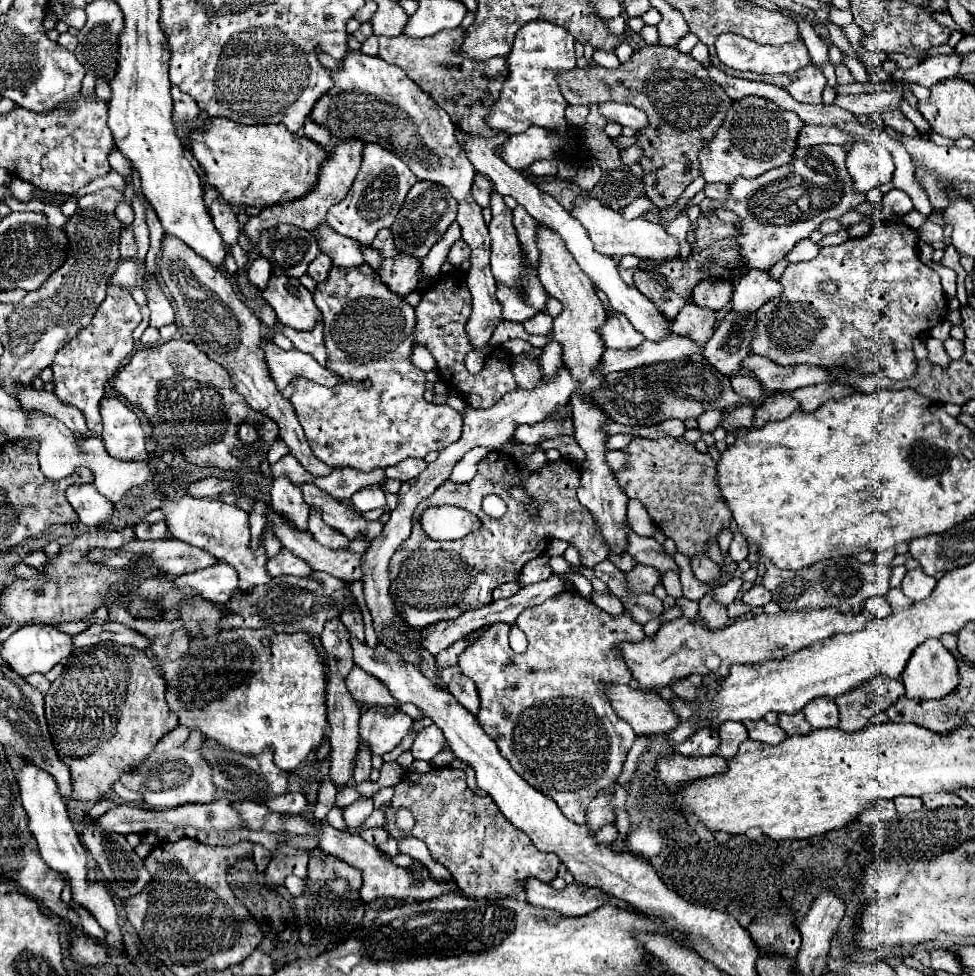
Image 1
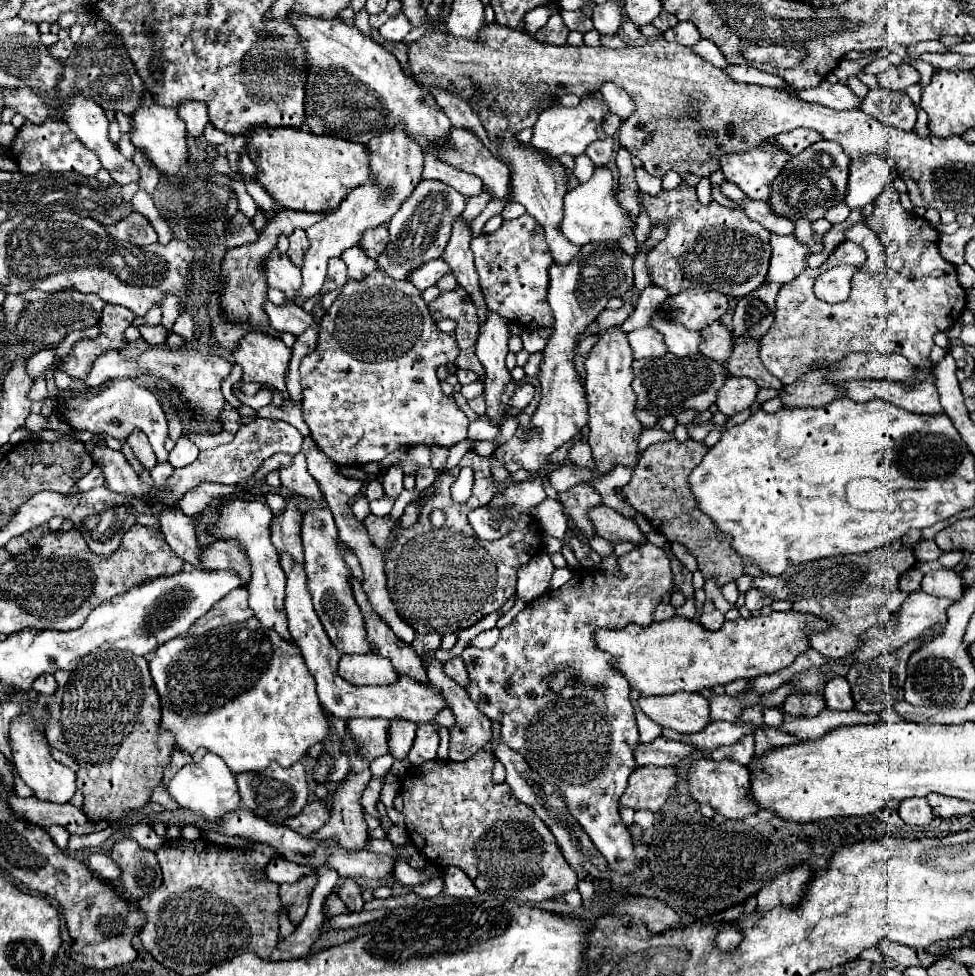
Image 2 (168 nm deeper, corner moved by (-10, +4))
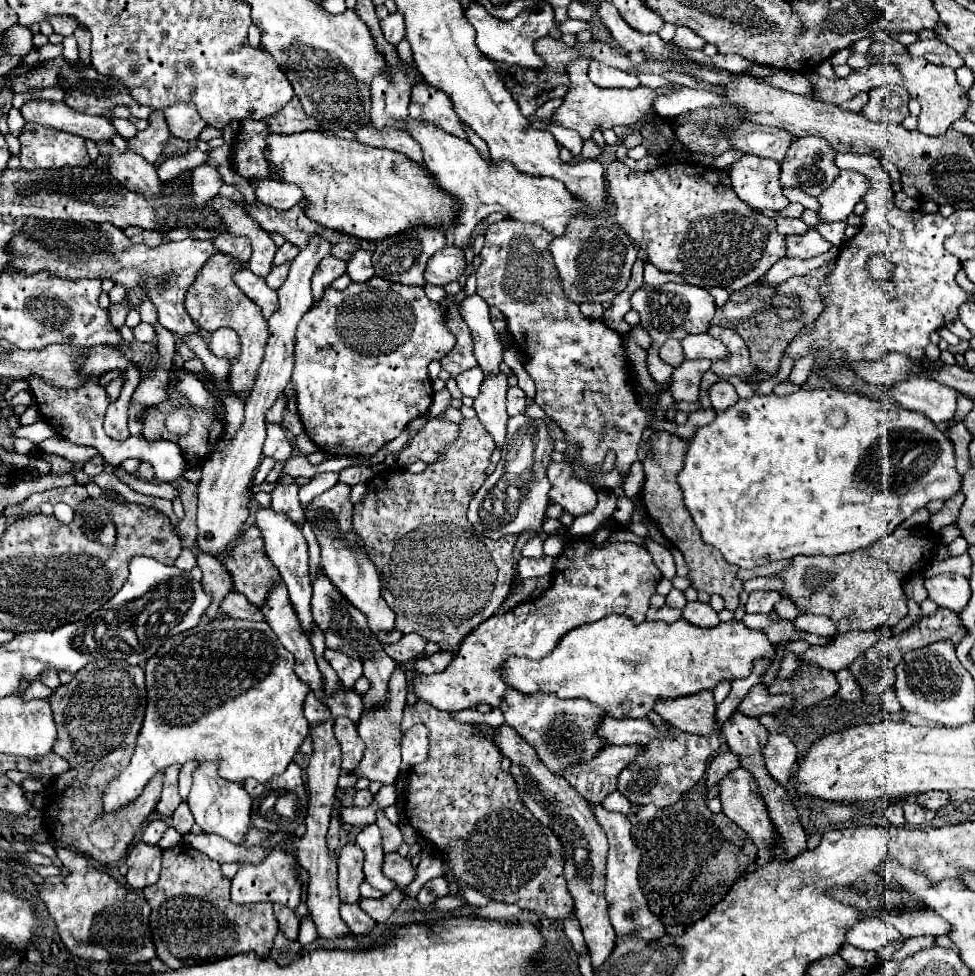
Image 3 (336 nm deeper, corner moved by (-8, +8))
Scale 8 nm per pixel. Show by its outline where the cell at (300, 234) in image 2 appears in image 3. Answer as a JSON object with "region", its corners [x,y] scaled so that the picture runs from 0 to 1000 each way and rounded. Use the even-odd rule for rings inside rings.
{"region":[[[292,248],[292,250],[284,256],[284,260],[282,260],[282,264],[280,264],[280,273],[286,273],[286,270],[290,270],[290,268],[294,268],[294,266],[301,266],[305,260],[307,260],[307,254],[303,254],[301,250]]]}

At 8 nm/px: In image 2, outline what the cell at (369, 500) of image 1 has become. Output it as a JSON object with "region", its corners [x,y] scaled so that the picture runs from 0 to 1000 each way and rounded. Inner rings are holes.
{"region":[[[403,477],[395,488],[393,488],[393,502],[395,508],[407,510],[413,502],[413,482],[409,477]]]}

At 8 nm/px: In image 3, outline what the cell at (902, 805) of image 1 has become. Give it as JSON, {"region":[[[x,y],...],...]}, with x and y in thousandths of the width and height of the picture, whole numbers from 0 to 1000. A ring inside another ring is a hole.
{"region":[[[930,820],[926,828],[928,828],[928,840],[930,840],[930,844],[934,844],[938,848],[949,846],[949,844],[953,844],[959,838],[959,832],[957,830],[945,828],[938,820]]]}

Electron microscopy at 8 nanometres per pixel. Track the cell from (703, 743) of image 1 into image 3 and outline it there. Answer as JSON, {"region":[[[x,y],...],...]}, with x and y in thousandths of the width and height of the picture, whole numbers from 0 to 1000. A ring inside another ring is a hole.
{"region":[[[625,764],[618,766],[608,779],[571,791],[590,807],[604,824],[616,824],[627,811],[633,809],[635,791],[645,785],[657,770],[653,764]]]}

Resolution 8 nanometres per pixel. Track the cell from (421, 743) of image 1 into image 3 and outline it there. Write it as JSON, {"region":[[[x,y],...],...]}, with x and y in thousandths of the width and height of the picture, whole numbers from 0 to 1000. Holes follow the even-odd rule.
{"region":[[[426,742],[411,756],[411,789],[419,789],[432,783],[440,775],[440,750],[434,742]]]}

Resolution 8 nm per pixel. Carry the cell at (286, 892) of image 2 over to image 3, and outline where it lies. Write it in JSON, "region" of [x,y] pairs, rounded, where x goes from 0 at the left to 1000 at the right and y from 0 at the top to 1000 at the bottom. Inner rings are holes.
{"region":[[[280,926],[280,934],[286,943],[286,953],[296,961],[296,963],[305,963],[305,957],[307,957],[307,947],[309,943],[305,941],[305,936],[292,928],[282,928]]]}

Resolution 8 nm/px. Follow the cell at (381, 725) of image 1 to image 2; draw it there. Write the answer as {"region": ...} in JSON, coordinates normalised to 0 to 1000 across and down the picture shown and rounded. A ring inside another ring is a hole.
{"region":[[[360,736],[356,738],[358,750],[364,754],[368,760],[370,773],[376,779],[383,779],[387,775],[397,773],[397,750],[399,750],[399,738],[372,738],[372,736]]]}

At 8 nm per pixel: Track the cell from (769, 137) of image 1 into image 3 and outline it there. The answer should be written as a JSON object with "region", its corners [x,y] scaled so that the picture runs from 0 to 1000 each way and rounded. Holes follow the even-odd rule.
{"region":[[[764,158],[748,174],[754,199],[774,215],[803,215],[809,205],[801,197],[799,168]]]}

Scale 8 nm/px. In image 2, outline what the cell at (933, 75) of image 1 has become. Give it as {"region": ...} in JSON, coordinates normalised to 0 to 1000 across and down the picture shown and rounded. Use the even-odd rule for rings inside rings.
{"region":[[[926,64],[922,68],[912,68],[899,80],[902,80],[902,86],[908,88],[910,92],[924,92],[926,94],[930,88],[941,86],[945,82],[945,74],[941,70],[936,70],[934,66]]]}

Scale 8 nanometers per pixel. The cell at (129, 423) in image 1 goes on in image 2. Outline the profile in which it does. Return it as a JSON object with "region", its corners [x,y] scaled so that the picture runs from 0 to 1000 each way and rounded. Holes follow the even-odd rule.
{"region":[[[134,443],[134,447],[130,447],[130,453],[138,465],[138,469],[153,482],[161,475],[161,469],[159,469],[159,463],[155,461],[155,455],[149,447],[149,443]]]}

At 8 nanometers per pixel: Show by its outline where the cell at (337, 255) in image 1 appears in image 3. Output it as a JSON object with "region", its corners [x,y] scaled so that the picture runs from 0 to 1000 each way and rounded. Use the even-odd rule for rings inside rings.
{"region":[[[368,256],[360,262],[356,268],[356,281],[362,289],[376,289],[383,283],[383,270],[381,270],[381,258]]]}

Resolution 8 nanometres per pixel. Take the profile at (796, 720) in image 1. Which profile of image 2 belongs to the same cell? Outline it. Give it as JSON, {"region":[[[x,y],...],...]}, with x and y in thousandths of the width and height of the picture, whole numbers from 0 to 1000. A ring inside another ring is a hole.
{"region":[[[817,711],[817,713],[807,713],[803,727],[809,734],[838,734],[844,730],[846,717],[844,711]]]}

